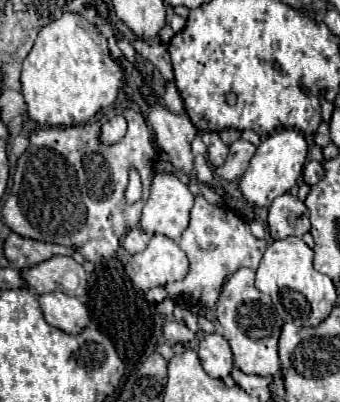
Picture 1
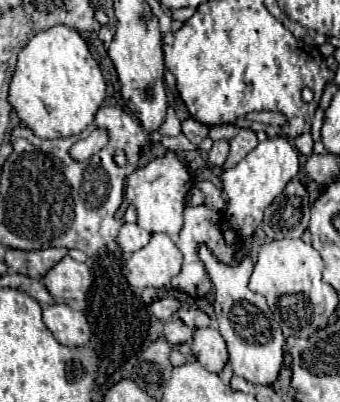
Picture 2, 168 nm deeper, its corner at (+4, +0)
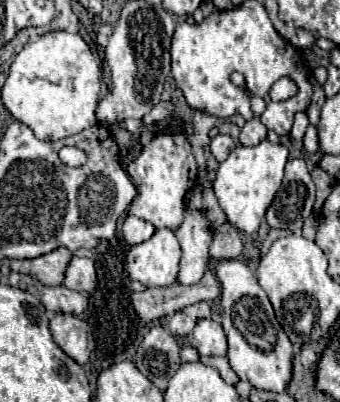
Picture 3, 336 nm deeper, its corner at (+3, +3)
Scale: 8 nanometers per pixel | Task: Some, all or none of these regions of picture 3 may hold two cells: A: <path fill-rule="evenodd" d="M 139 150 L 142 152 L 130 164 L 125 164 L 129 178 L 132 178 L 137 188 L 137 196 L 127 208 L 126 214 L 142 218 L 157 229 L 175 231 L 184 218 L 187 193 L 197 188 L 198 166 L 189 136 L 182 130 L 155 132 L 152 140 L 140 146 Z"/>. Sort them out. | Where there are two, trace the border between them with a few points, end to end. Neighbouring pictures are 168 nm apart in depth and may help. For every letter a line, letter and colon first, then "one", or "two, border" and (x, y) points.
A: one

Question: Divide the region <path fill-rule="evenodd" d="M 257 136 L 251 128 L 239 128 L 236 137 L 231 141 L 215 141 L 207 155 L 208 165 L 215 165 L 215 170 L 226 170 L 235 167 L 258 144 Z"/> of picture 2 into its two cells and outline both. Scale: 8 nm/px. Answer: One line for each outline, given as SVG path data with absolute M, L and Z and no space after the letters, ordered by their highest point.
M239 128L236 137L230 141L230 151L219 171L231 169L244 159L258 144L257 136L251 128Z
M215 141L207 155L208 165L215 165L213 169L219 170L223 166L223 162L227 159L230 151L229 141Z

